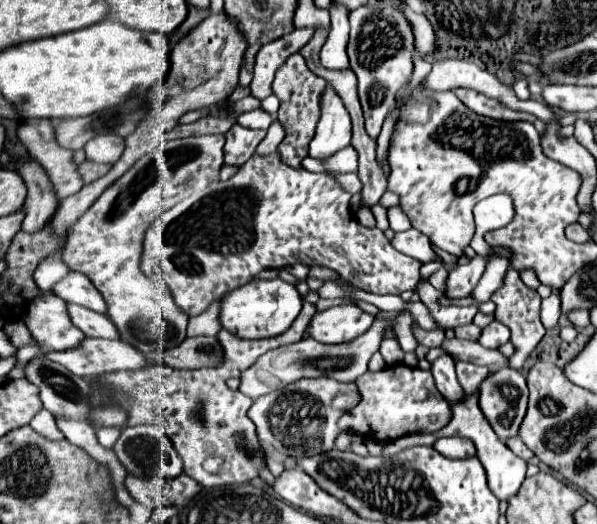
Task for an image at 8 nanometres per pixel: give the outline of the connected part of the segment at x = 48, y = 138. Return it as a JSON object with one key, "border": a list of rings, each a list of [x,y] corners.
{"border":[[[49,119],[21,121],[21,125],[17,127],[17,137],[29,149],[31,157],[47,171],[57,201],[63,201],[63,197],[71,197],[71,193],[77,193],[83,187],[77,165],[71,159],[73,151],[59,147]]]}

